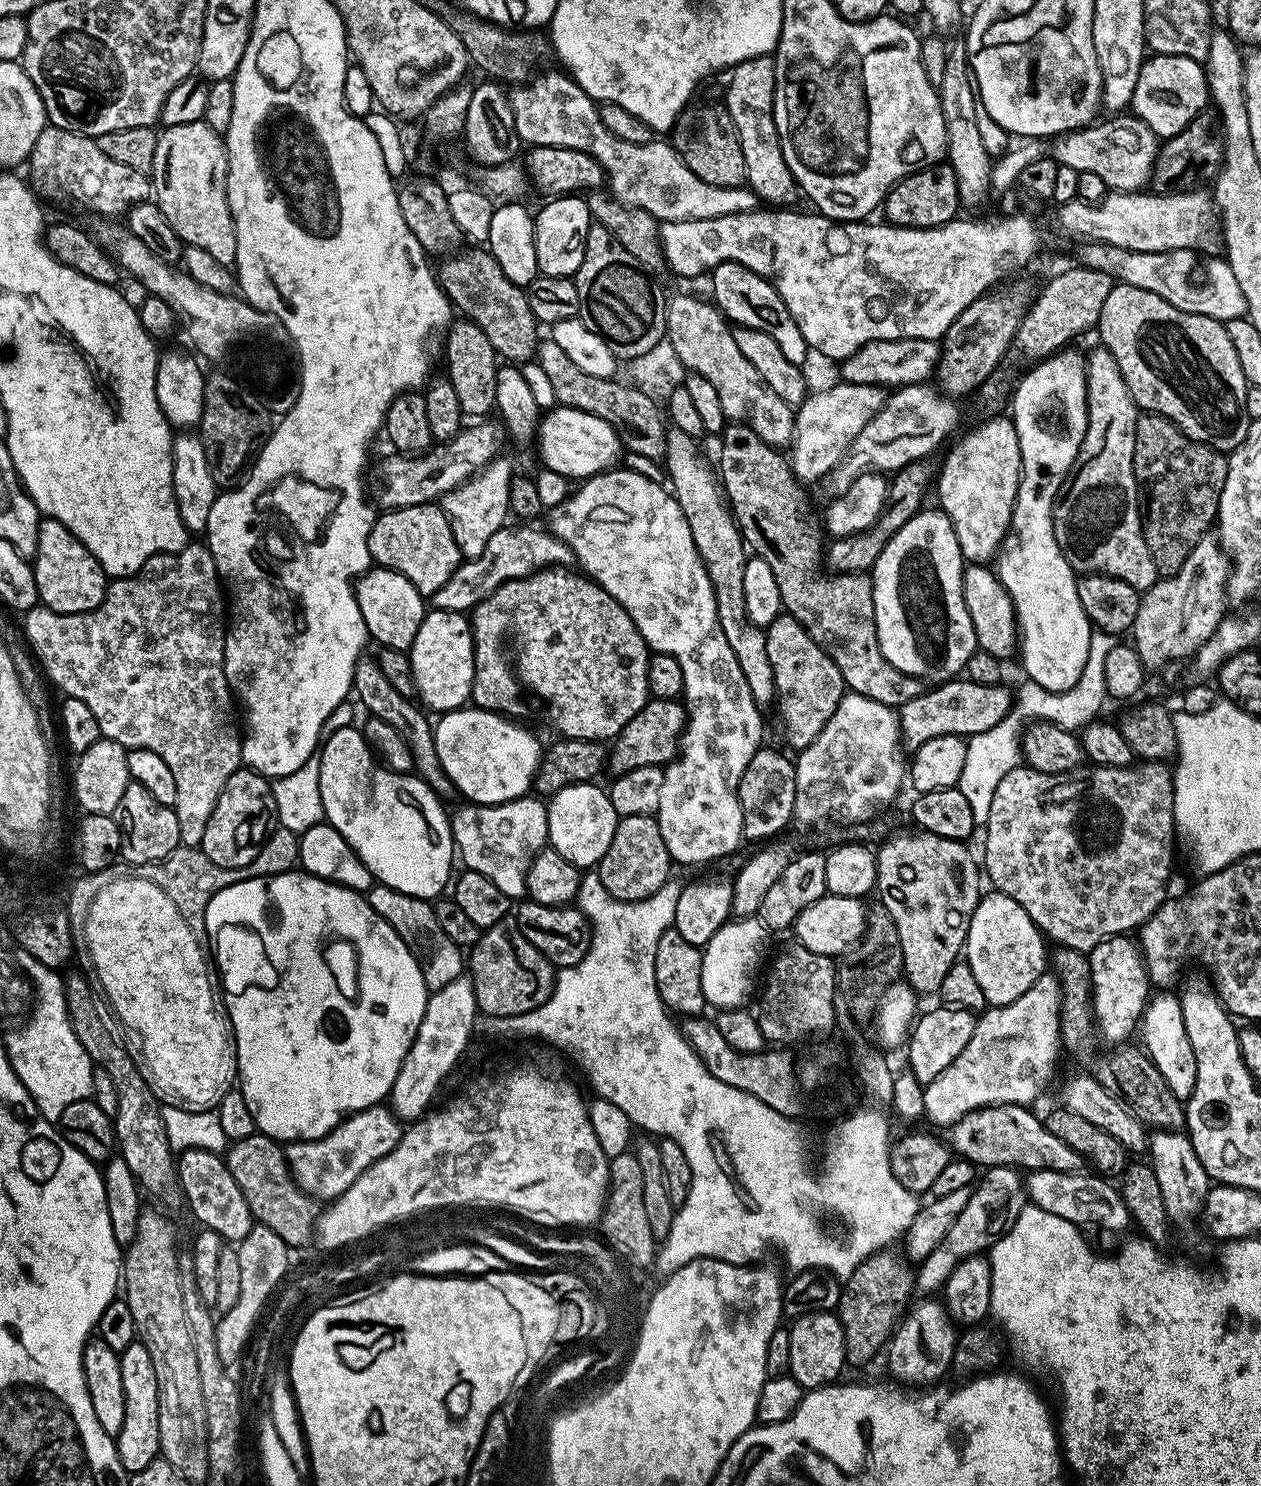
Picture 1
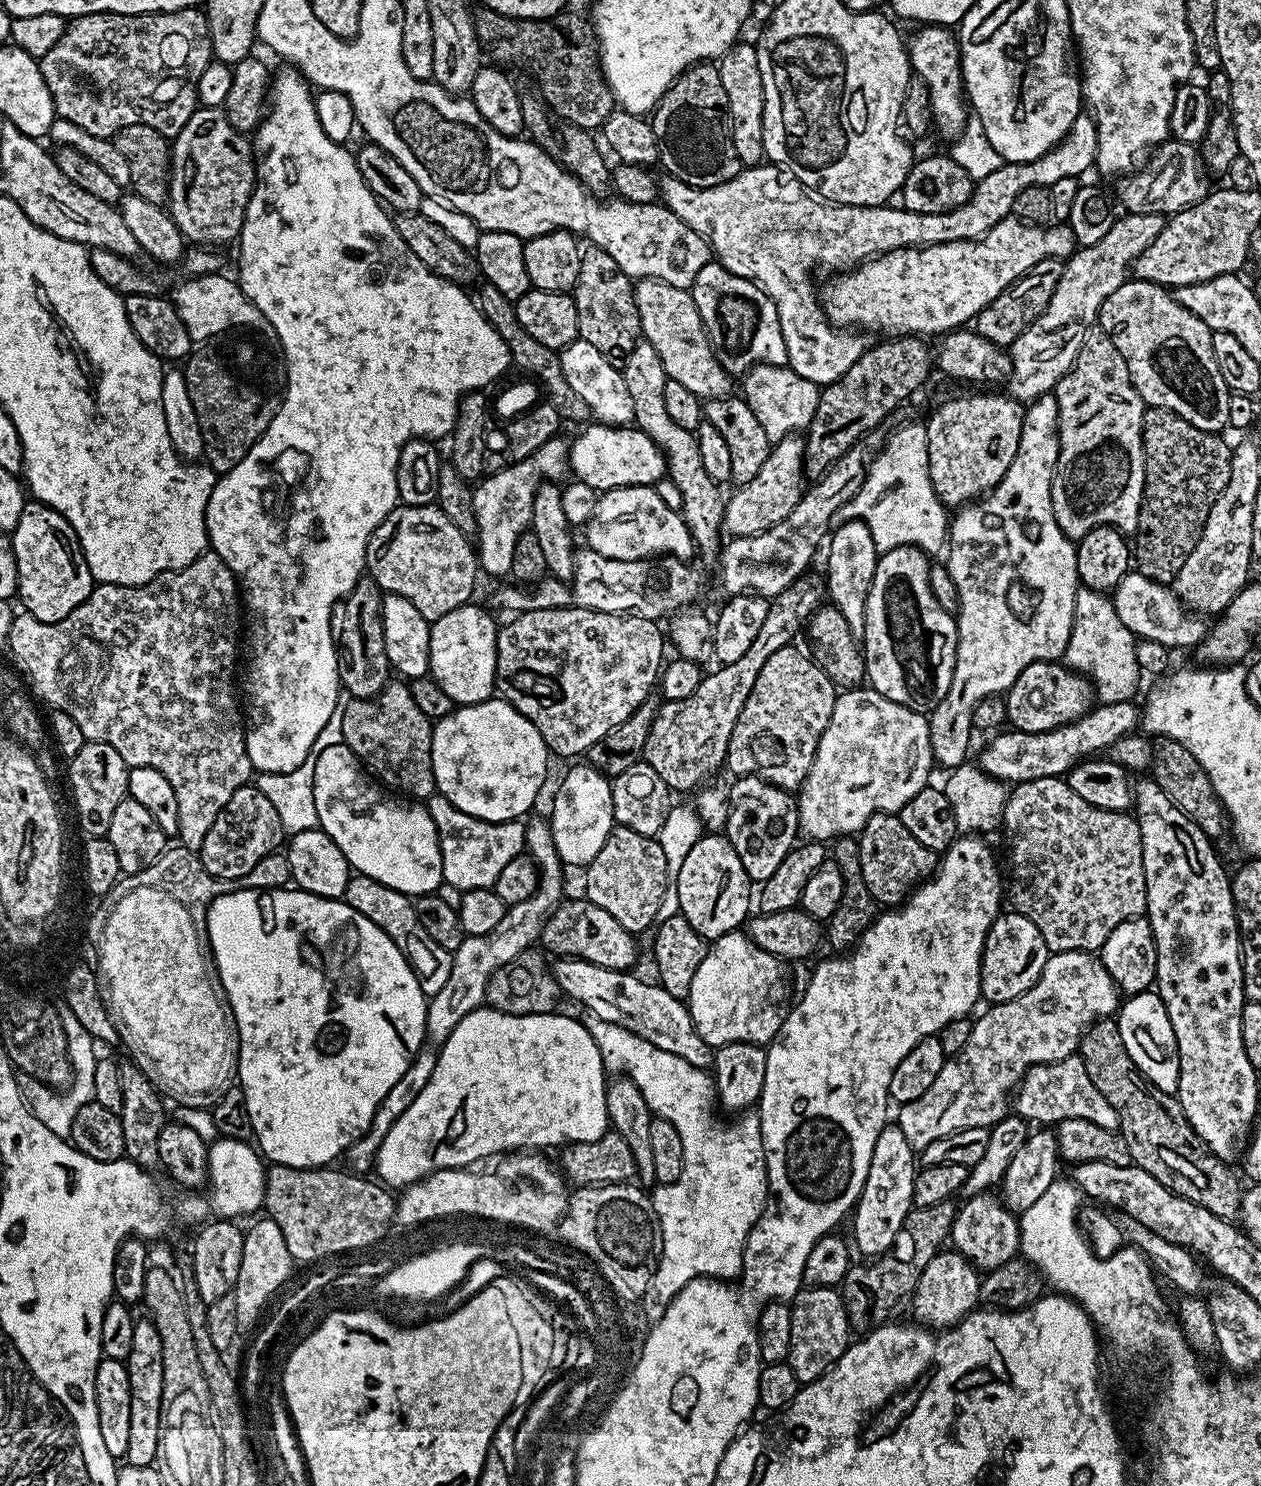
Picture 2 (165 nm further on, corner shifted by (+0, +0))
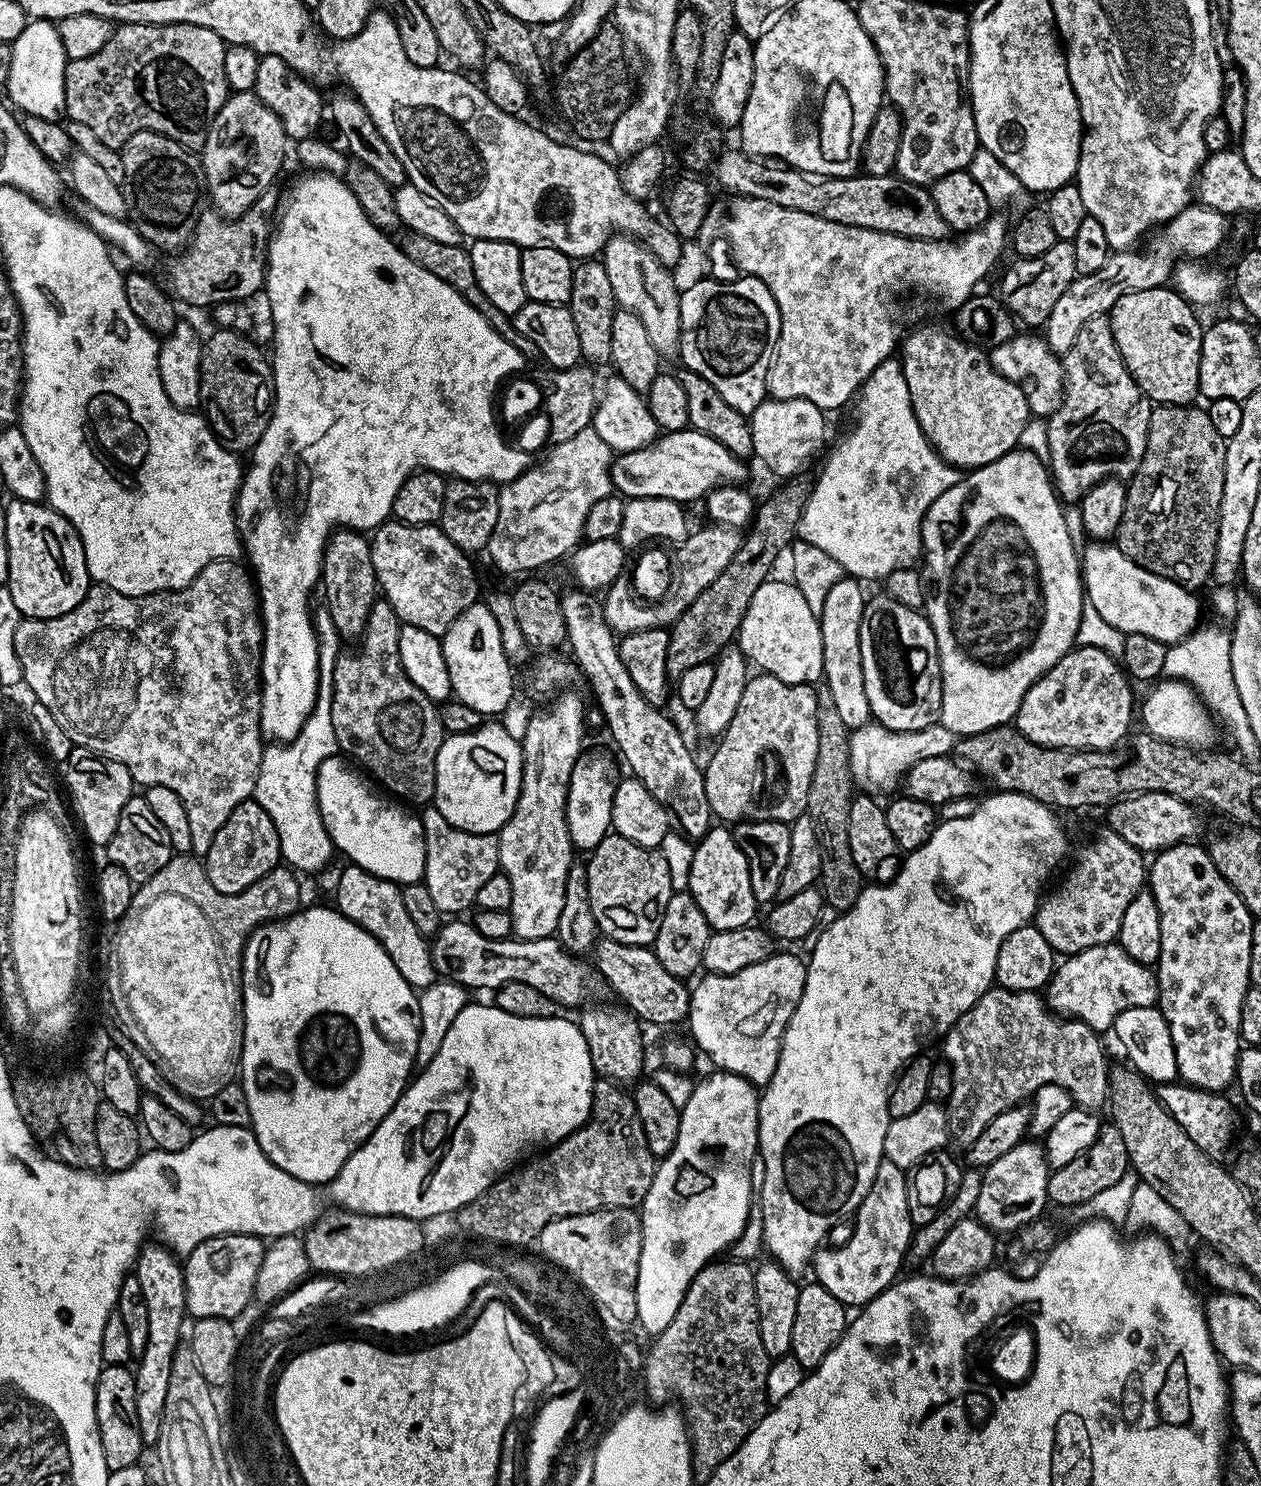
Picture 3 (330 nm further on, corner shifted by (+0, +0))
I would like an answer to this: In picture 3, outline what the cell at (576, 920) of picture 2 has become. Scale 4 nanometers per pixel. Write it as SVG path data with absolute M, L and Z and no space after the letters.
M607 938L597 939L594 949L597 973L613 988L620 992L623 1007L627 1008L637 1020L648 1024L680 1024L688 1019L690 998L689 985L681 977L670 974L670 970L658 962L655 951L643 944L623 944Z

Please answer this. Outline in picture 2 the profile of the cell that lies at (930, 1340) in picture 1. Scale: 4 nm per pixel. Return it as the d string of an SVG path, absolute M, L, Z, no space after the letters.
M942 1250L930 1262L926 1262L926 1270L922 1270L922 1278L918 1278L916 1292L912 1296L910 1312L913 1312L915 1323L929 1330L947 1330L959 1324L965 1316L977 1311L978 1302L981 1303L980 1294L981 1273L972 1265L961 1252L955 1250Z

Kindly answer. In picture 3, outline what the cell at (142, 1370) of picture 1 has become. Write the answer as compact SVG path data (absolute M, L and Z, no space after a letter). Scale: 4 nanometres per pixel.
M149 1243L141 1247L136 1257L134 1276L140 1287L139 1299L146 1302L148 1311L148 1337L143 1352L139 1353L140 1365L135 1365L136 1409L138 1410L138 1430L145 1446L155 1445L160 1438L166 1390L170 1386L170 1362L174 1362L176 1349L181 1347L180 1327L186 1321L186 1297L184 1294L184 1269L181 1261L163 1243Z

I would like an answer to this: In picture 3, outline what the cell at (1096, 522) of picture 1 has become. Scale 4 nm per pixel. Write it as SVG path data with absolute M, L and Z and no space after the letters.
M1107 315L1095 316L1078 330L1078 338L1070 350L1063 353L1064 401L1053 416L1047 417L1048 455L1046 463L1054 487L1064 502L1076 502L1098 482L1113 478L1131 478L1144 457L1148 441L1148 423L1153 405L1141 392L1136 379L1124 365L1122 354L1114 342L1112 322Z

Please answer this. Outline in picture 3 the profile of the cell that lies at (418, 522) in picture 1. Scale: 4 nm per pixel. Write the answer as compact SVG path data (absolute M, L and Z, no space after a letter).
M385 522L370 536L376 583L401 624L443 637L463 611L477 603L476 572L464 552L436 524Z

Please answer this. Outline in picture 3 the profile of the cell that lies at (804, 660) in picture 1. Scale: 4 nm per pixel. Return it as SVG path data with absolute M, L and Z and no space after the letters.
M767 674L756 675L749 679L746 690L742 690L742 702L738 702L738 710L734 718L730 718L730 726L719 737L720 745L713 750L708 764L703 765L706 798L712 807L713 817L720 822L736 822L741 818L791 822L808 810L810 778L818 758L816 688L810 684L790 685Z

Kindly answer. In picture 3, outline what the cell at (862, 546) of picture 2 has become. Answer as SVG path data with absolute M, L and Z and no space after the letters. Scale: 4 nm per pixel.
M843 578L830 587L819 618L822 632L822 658L824 659L823 683L830 686L834 706L849 730L855 730L873 719L870 698L866 698L866 678L862 678L862 650L860 627L866 603L861 581Z

